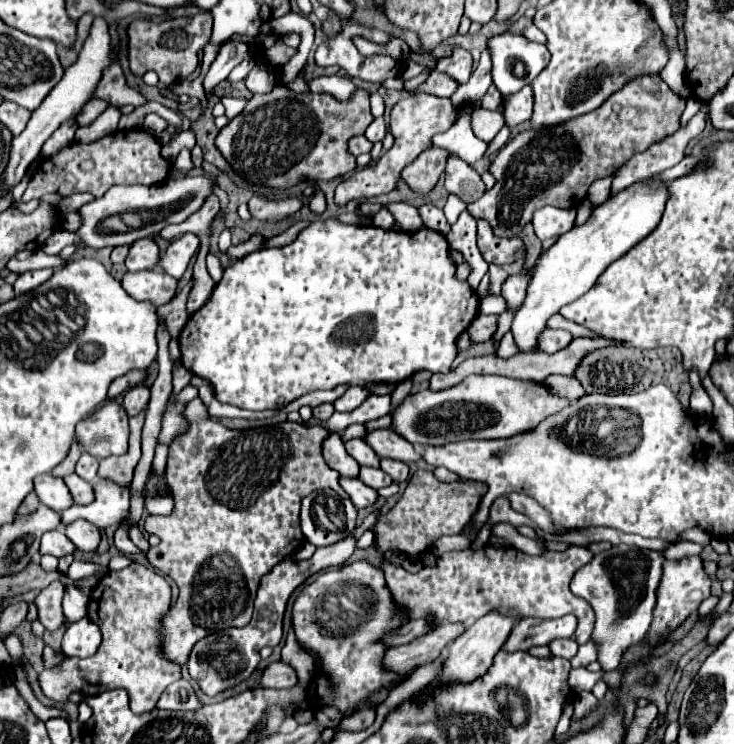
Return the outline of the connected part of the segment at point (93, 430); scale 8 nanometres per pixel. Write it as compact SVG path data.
M104 402L76 426L76 438L84 452L96 458L128 452L128 414L116 402Z

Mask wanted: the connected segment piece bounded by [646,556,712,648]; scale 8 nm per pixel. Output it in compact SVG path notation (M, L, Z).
M688 556L678 562L670 562L670 560L664 562L664 574L662 574L660 586L656 590L658 600L656 600L656 608L654 608L654 620L650 624L650 630L646 632L646 640L648 640L650 648L664 642L664 636L668 632L676 630L690 614L694 614L698 610L702 600L706 600L710 596L710 584L712 584L712 580L704 572L700 556Z

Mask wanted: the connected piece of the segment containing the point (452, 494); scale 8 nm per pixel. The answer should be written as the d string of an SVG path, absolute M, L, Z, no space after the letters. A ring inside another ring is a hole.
M418 470L410 476L408 486L396 506L378 518L372 526L374 546L378 552L396 550L406 554L408 558L418 558L444 534L460 534L464 526L474 516L480 498L486 494L486 486L482 482L440 482L428 470Z

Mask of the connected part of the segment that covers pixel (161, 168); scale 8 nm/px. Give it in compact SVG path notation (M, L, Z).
M118 130L92 144L74 142L54 156L46 158L44 166L40 166L40 170L36 170L36 174L32 176L32 182L28 184L22 200L30 202L50 192L56 192L60 196L92 192L96 198L100 198L114 184L158 184L170 172L170 164L160 156L160 148L160 142L144 130Z

